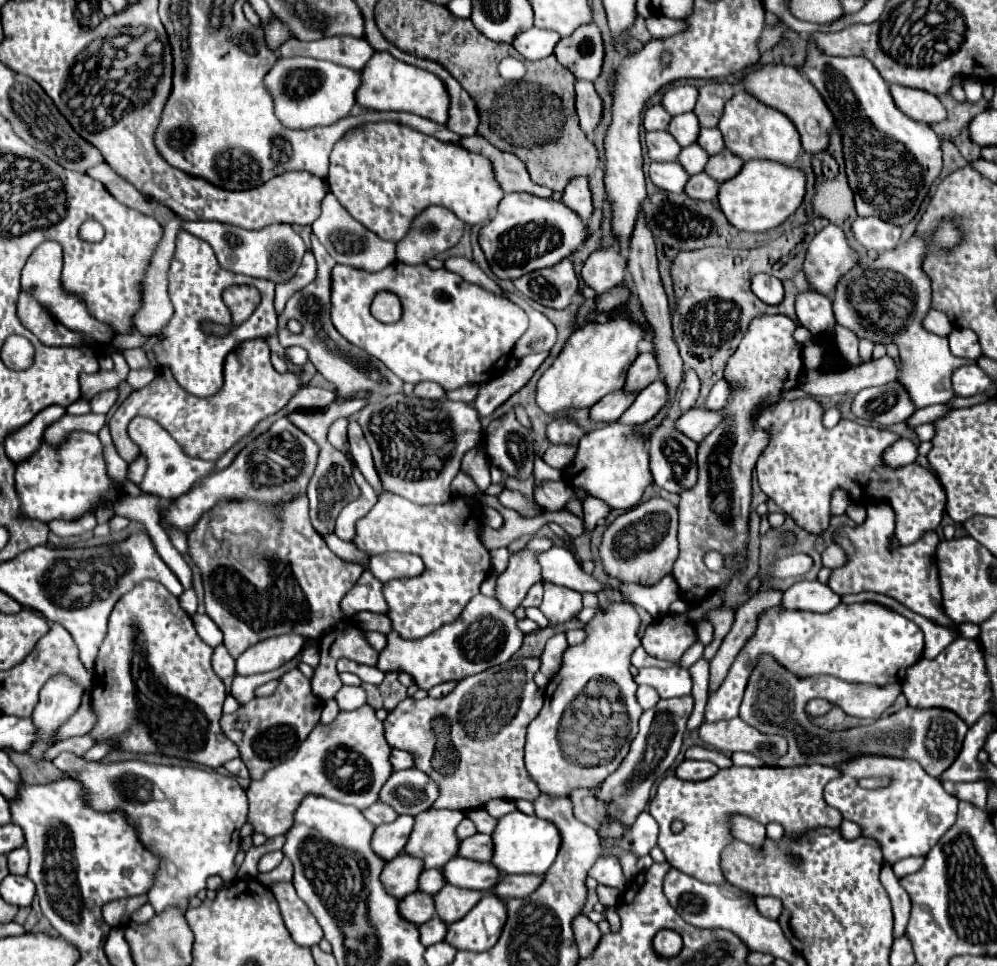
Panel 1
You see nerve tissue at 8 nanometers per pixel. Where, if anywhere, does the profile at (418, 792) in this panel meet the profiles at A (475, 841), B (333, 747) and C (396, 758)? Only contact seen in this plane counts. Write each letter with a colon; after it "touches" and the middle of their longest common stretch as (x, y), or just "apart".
A: apart
B: touches (382, 785)
C: touches (402, 769)

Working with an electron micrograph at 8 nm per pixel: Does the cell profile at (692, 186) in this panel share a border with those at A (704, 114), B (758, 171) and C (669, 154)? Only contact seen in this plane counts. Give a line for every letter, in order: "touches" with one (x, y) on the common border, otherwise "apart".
A: apart
B: touches (717, 192)
C: apart

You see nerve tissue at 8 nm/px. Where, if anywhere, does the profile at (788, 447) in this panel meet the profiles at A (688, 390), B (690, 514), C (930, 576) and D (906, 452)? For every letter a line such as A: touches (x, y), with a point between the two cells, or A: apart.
A: apart
B: touches (768, 439)
C: touches (892, 511)
D: touches (892, 467)

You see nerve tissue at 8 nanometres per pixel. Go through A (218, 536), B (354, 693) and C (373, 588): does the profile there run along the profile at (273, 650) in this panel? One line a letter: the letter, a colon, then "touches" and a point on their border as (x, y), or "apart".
A: touches (269, 638)
B: apart
C: apart

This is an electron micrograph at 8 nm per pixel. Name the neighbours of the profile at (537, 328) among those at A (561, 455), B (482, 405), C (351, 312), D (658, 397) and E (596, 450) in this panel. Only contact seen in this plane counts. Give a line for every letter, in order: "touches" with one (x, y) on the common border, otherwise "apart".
A: apart
B: touches (533, 352)
C: touches (521, 334)
D: apart
E: apart

